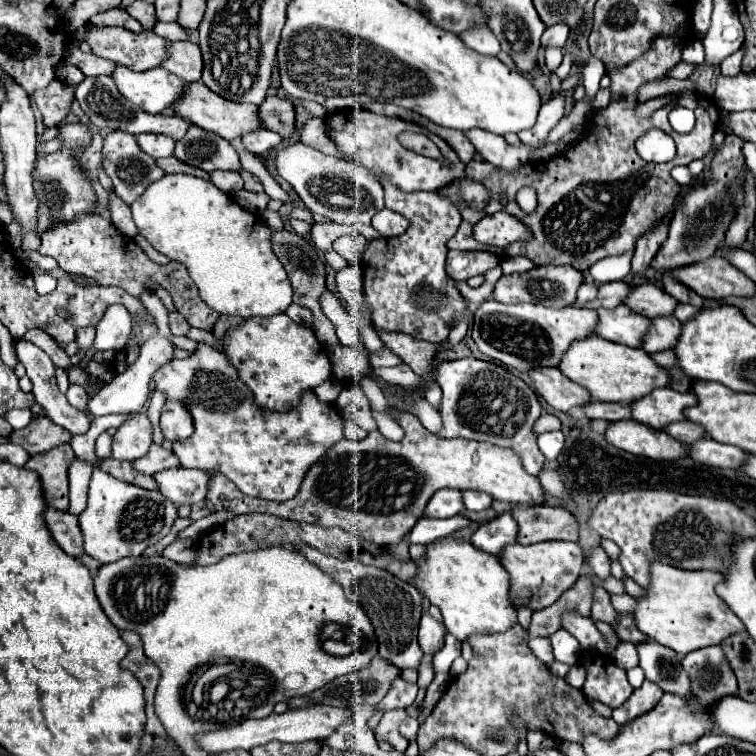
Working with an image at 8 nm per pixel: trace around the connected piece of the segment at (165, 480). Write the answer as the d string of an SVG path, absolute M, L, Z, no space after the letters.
M168 468L154 474L158 484L158 492L168 498L174 506L182 504L196 504L202 502L208 490L208 476L202 470L188 470L188 468Z

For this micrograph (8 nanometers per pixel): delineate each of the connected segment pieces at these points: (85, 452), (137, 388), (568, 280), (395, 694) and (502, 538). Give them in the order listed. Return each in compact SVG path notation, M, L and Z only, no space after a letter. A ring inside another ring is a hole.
M94 418L94 420L92 420L92 428L90 428L84 436L74 436L74 438L70 440L70 446L72 446L74 454L76 454L78 458L82 458L82 460L96 462L96 456L94 456L92 448L94 448L96 436L98 436L100 432L106 432L106 428L102 428L100 418Z
M144 290L140 294L140 300L142 304L146 306L146 310L150 312L150 316L156 320L156 332L140 346L140 356L134 364L130 364L126 368L124 374L118 374L112 382L108 382L94 398L88 400L88 410L92 416L106 416L106 414L130 414L130 412L140 412L144 410L144 404L148 402L150 398L150 382L152 382L152 376L164 366L168 364L170 360L174 360L174 342L172 342L172 332L168 328L168 310L166 306L162 304L162 300L150 292L150 290Z
M536 266L524 274L502 276L494 286L494 296L498 302L536 302L544 306L562 308L576 300L576 290L582 284L582 272L568 266Z
M398 676L392 682L384 700L378 704L378 710L382 712L382 710L392 710L392 708L406 708L406 706L414 704L416 694L418 694L418 684L406 682L402 676Z
M504 512L494 520L480 524L478 530L470 536L470 542L488 554L498 554L504 546L516 542L516 532L518 526L514 518L510 516L510 512Z

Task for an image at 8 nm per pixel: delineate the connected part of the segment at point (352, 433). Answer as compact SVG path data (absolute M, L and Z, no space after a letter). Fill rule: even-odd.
M344 420L344 432L346 432L346 438L350 438L350 440L362 440L368 434L364 428L360 428L358 424L354 424L350 420Z

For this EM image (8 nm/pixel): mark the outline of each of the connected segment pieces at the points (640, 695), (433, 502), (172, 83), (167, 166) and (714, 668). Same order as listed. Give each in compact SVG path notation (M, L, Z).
M644 680L644 684L632 692L632 696L620 706L620 708L614 708L612 710L612 720L618 722L620 726L630 722L632 718L648 712L650 708L654 708L658 704L658 700L662 698L662 690L652 684L650 680Z
M440 490L426 504L426 518L452 518L464 510L458 490Z
M116 64L110 74L118 92L128 102L140 106L148 114L160 114L170 108L170 104L182 96L186 82L178 80L164 68L150 68L144 72L134 72Z
M168 156L168 158L160 158L158 160L158 166L166 172L166 174L190 174L190 176L196 176L196 178L204 178L204 180L210 180L210 174L200 170L200 168L194 168L190 164L182 164L176 156Z
M720 646L694 650L682 658L682 664L690 674L692 692L696 692L698 702L712 704L710 700L738 692L736 676L732 668L728 668Z

